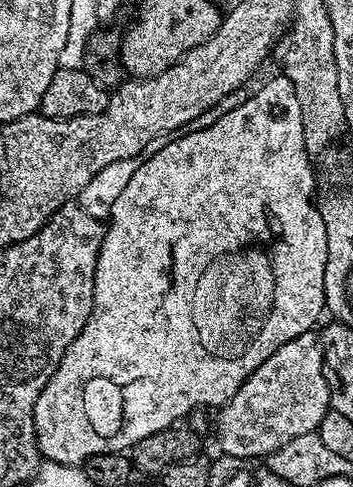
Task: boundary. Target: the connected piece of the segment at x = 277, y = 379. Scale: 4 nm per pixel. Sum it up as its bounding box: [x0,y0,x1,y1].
[216,331,330,461]

